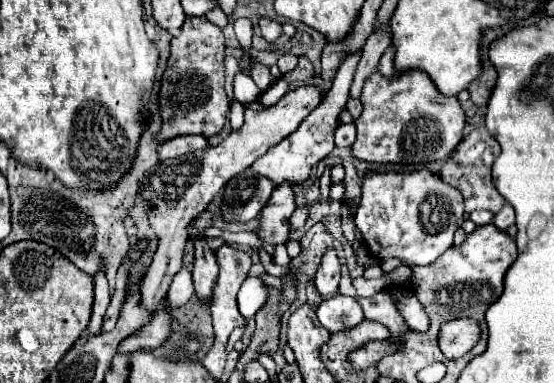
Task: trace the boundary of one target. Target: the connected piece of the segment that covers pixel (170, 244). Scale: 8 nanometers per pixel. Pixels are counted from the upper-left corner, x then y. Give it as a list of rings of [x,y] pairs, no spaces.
[[[302,85],[288,91],[276,105],[266,111],[254,111],[246,107],[244,125],[240,131],[230,133],[220,145],[208,147],[206,151],[196,151],[178,159],[168,159],[158,163],[142,181],[140,197],[154,203],[150,213],[150,225],[158,233],[160,245],[154,253],[152,265],[146,271],[142,281],[140,301],[144,309],[154,313],[156,305],[166,297],[172,277],[182,269],[182,253],[188,241],[188,223],[190,219],[208,207],[208,203],[216,197],[216,193],[228,183],[230,177],[248,169],[258,157],[262,157],[270,147],[274,147],[280,139],[294,133],[300,123],[320,105],[324,89],[320,85]]]

